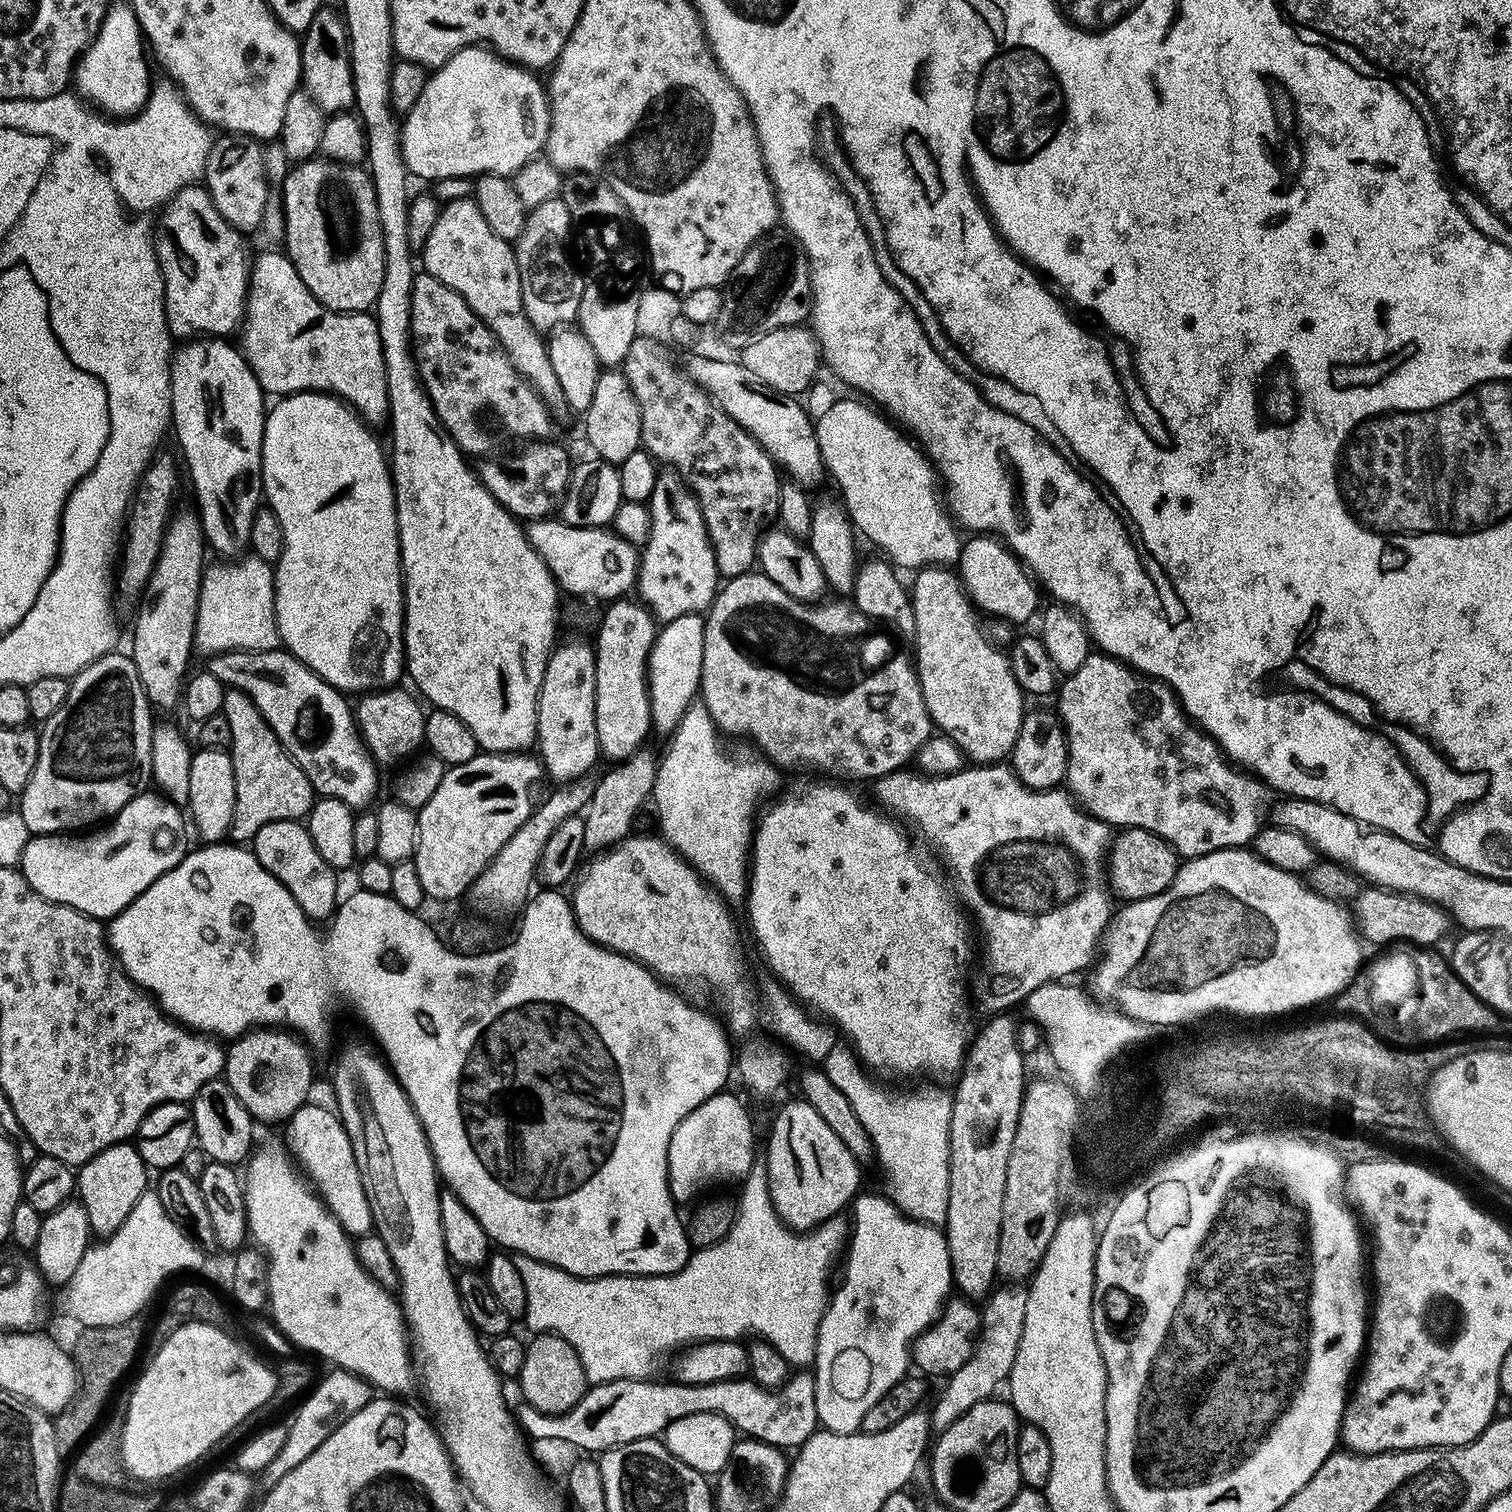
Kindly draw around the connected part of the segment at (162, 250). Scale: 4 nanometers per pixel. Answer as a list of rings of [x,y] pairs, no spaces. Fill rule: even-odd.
[[[199,183],[189,184],[176,193],[164,205],[162,215],[154,232],[154,247],[160,272],[164,275],[164,309],[169,333],[176,338],[196,338],[201,334],[208,338],[227,337],[227,332],[241,327],[248,298],[250,260],[244,257],[245,237],[218,214],[207,187]]]

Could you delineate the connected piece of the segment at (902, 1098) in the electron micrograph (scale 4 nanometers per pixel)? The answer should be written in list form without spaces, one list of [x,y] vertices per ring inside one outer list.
[[[842,1044],[835,1045],[822,1062],[827,1078],[846,1096],[871,1138],[873,1155],[885,1172],[889,1199],[905,1216],[943,1225],[948,1208],[951,1095],[940,1088],[892,1094],[876,1086],[860,1067],[856,1054]]]

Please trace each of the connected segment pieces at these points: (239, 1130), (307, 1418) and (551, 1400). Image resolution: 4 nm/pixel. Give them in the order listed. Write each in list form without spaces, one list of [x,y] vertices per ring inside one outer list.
[[[224,1078],[206,1082],[202,1090],[190,1101],[194,1126],[196,1127],[196,1144],[201,1152],[213,1164],[231,1164],[240,1166],[247,1161],[254,1151],[252,1144],[252,1126],[254,1119],[246,1106],[238,1100]]]
[[[331,1369],[320,1382],[313,1387],[310,1395],[300,1406],[300,1409],[292,1416],[292,1424],[287,1425],[288,1433],[286,1442],[282,1442],[282,1450],[278,1450],[278,1458],[264,1467],[263,1472],[259,1473],[258,1480],[264,1483],[263,1487],[269,1489],[274,1487],[294,1466],[299,1466],[301,1462],[306,1462],[310,1456],[337,1429],[337,1426],[352,1417],[366,1406],[374,1396],[374,1390],[370,1383],[360,1377],[344,1370]]]
[[[536,1334],[526,1344],[526,1358],[518,1377],[523,1403],[534,1406],[551,1416],[562,1414],[586,1395],[590,1387],[586,1370],[570,1342],[555,1334]]]

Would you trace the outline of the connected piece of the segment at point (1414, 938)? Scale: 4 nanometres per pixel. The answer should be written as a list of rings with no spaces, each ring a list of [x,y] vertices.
[[[1365,887],[1356,896],[1354,907],[1355,927],[1359,935],[1372,944],[1391,945],[1399,940],[1409,940],[1419,946],[1436,946],[1450,925],[1450,917],[1440,905],[1417,896],[1406,896],[1403,892],[1390,892],[1387,888]]]

